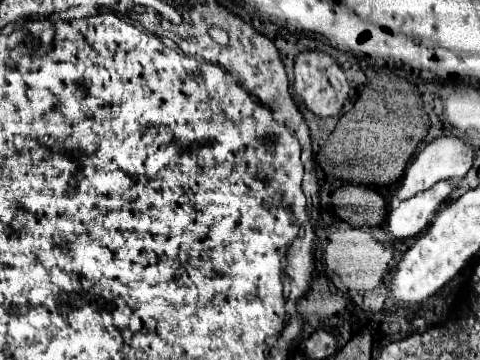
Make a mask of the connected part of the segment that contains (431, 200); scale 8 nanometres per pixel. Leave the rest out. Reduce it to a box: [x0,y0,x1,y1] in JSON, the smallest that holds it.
[385,180,453,240]

